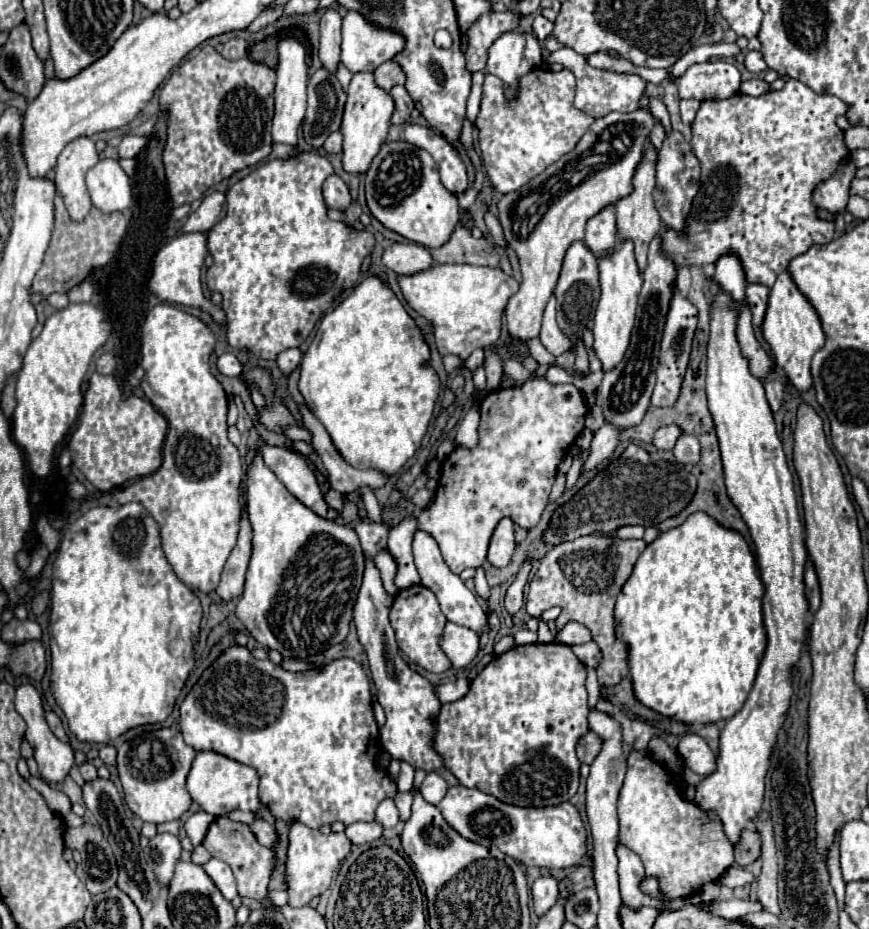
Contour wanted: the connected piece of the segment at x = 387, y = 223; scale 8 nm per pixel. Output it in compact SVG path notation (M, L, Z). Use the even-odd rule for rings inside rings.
M389 142L381 146L367 170L365 194L371 214L385 228L425 248L443 246L461 218L459 200L441 184L431 154L407 142Z

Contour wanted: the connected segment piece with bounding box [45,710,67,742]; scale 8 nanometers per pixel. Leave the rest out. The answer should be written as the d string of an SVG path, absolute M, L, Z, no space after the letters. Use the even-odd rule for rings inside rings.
M45 710L45 720L47 720L47 724L49 724L51 732L53 732L59 740L65 740L65 742L67 742L67 734L65 734L65 730L63 730L63 724L61 724L59 716L57 716L57 714L53 714L51 710Z

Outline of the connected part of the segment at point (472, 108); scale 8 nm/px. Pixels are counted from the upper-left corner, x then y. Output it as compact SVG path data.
M475 72L473 74L473 88L471 88L471 96L467 102L467 118L471 124L475 124L475 118L479 114L479 104L481 104L481 94L483 94L483 72Z

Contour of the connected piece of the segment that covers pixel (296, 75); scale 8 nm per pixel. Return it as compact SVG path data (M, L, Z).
M279 38L277 42L279 48L279 64L277 64L277 82L275 82L275 118L273 118L273 142L283 142L297 146L297 130L303 122L305 108L307 108L307 78L309 78L309 68L305 62L305 46L297 38Z

